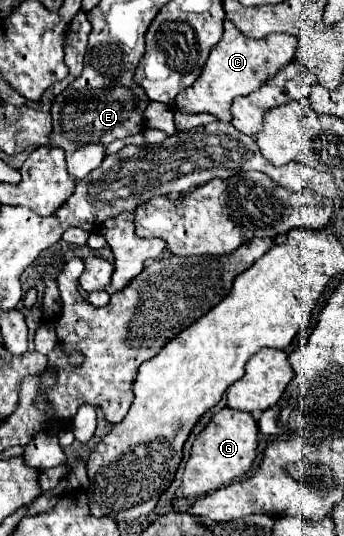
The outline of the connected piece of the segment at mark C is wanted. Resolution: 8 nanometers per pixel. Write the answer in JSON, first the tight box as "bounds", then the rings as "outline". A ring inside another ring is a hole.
{"bounds":[173,19,297,123],"outline":[[[227,19],[223,37],[217,43],[217,47],[211,51],[203,73],[191,87],[187,87],[187,91],[181,91],[175,97],[173,109],[181,113],[211,113],[217,121],[229,123],[233,99],[249,95],[261,85],[265,85],[269,77],[273,79],[281,67],[291,63],[295,45],[297,45],[297,39],[293,35],[283,35],[283,33],[271,33],[267,39],[259,39],[259,41],[247,39]]]}

